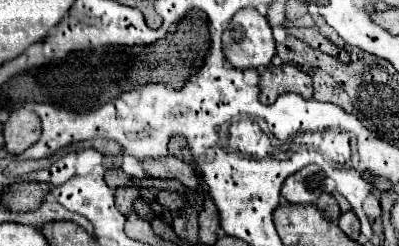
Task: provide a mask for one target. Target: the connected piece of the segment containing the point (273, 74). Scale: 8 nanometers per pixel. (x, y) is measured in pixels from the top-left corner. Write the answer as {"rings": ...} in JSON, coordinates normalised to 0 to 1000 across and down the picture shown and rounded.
{"rings":[[[709,256],[704,272],[669,272],[654,289],[654,419],[679,427],[709,378],[744,378],[764,402],[784,394],[784,329],[749,272]]]}

